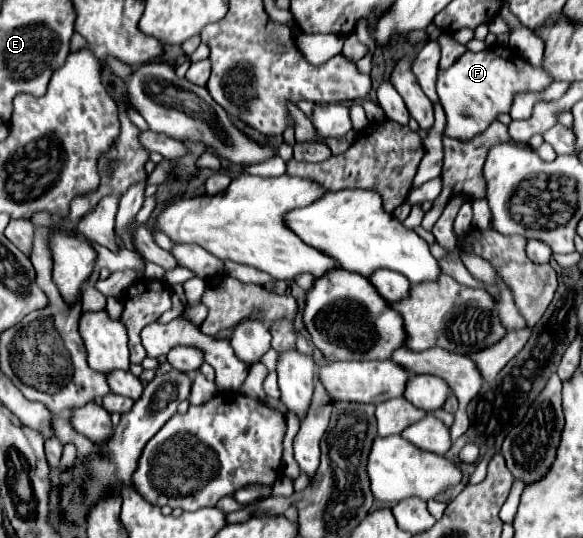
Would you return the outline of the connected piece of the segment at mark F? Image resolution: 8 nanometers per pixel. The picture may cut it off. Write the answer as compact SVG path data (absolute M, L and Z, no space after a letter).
M491 46L481 52L465 52L449 70L441 72L437 78L437 94L441 106L447 114L445 136L469 140L477 132L483 132L501 112L509 112L513 94L527 90L543 90L553 80L545 70L531 66L527 60L521 60L517 52L507 46Z

